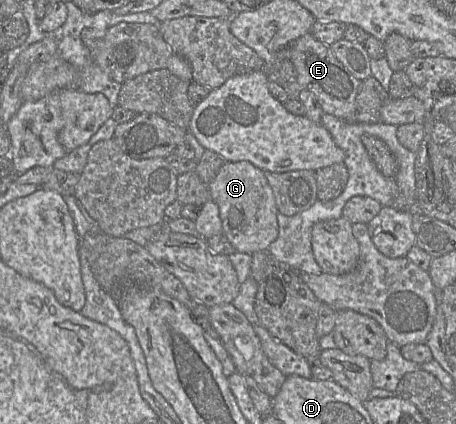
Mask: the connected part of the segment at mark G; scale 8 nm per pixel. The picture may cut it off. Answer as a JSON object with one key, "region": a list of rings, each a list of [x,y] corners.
{"region":[[[249,161],[226,162],[208,185],[219,207],[223,233],[239,253],[253,254],[267,250],[279,233],[274,194],[264,171]]]}

